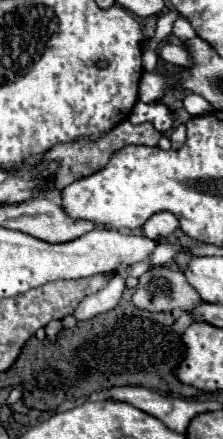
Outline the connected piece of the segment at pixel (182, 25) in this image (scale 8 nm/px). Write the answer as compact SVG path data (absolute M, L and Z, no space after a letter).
M179 18L179 20L175 22L173 34L175 34L175 36L179 38L179 42L183 42L183 44L185 44L185 40L191 40L193 36L197 36L195 30L191 28L191 24L189 24L185 18Z

